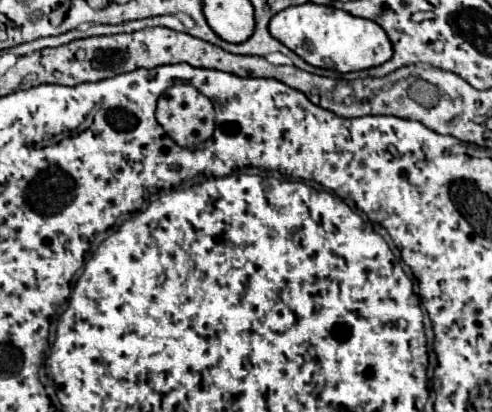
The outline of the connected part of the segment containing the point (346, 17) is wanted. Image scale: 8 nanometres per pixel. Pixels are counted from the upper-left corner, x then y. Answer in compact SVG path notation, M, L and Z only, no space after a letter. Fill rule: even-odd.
M304 3L304 5L288 7L272 17L268 29L280 43L292 49L306 63L322 69L336 67L338 73L378 67L390 61L394 53L386 31L378 23L370 19L354 17L342 9L334 9L326 5Z

